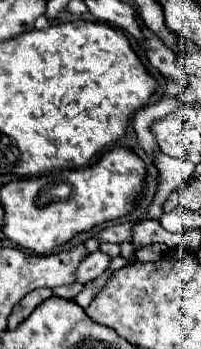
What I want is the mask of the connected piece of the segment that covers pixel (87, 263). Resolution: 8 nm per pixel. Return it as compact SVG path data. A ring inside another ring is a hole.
M95 250L93 254L89 254L83 262L81 262L81 268L79 268L79 272L77 272L77 282L91 282L93 278L97 278L97 276L101 276L107 268L109 268L109 264L111 264L111 256L107 256L105 252L101 252L101 250Z

